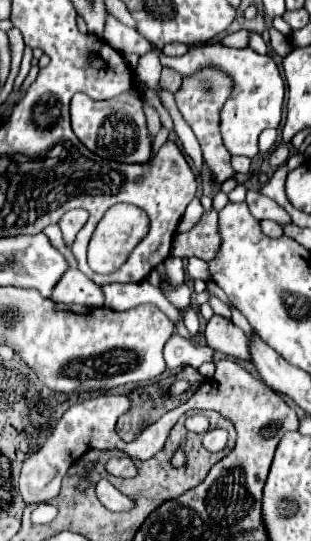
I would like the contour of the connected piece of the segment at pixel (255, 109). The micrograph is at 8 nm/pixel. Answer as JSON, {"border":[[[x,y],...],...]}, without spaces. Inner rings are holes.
{"border":[[[213,41],[205,47],[189,49],[181,57],[167,57],[159,53],[159,61],[163,67],[171,67],[181,75],[191,75],[205,65],[219,65],[225,73],[231,73],[235,81],[235,89],[227,103],[221,109],[221,135],[223,143],[231,155],[255,157],[259,153],[257,137],[267,127],[277,127],[281,121],[281,105],[283,105],[283,79],[275,65],[275,61],[267,55],[259,55],[253,49],[233,49],[223,45],[221,41]]]}

